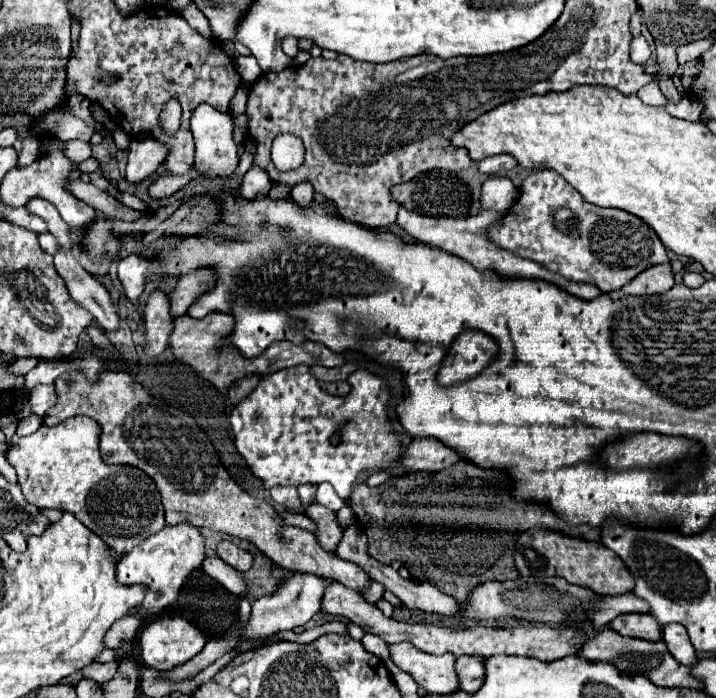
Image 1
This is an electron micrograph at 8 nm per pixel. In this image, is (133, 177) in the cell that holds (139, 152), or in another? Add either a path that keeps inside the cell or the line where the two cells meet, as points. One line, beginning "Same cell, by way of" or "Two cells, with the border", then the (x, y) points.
Same cell, by way of (134, 165)

